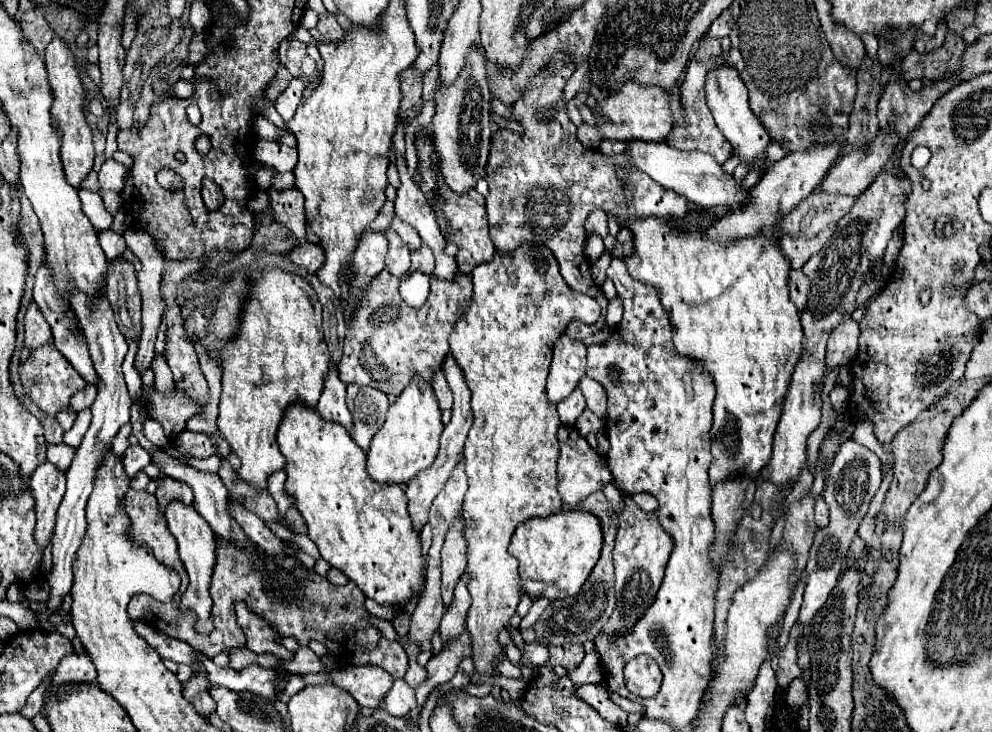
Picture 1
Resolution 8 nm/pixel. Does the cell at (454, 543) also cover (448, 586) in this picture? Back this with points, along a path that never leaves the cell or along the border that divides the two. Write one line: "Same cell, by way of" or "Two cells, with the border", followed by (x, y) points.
Same cell, by way of (452, 565)

